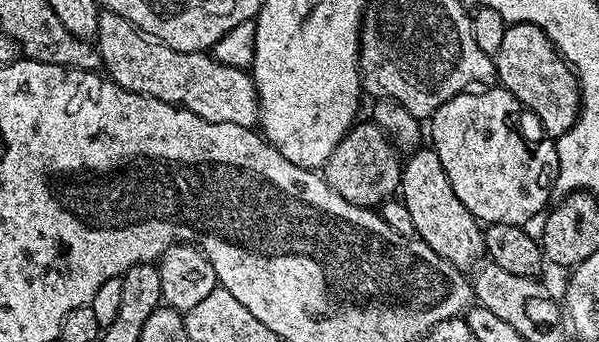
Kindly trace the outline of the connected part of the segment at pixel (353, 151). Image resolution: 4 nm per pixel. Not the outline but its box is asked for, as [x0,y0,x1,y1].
[323,121,402,209]

